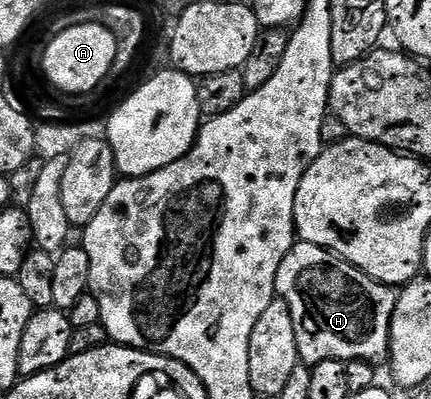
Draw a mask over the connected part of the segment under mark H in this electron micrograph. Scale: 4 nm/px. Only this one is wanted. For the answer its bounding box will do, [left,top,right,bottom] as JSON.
[274,240,395,367]

